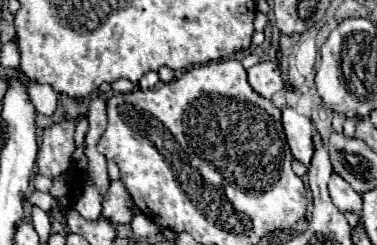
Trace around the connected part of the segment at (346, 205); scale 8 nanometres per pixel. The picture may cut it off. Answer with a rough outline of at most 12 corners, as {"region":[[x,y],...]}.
{"region":[[331,174],[329,194],[355,228],[361,212],[357,194],[339,174]]}

